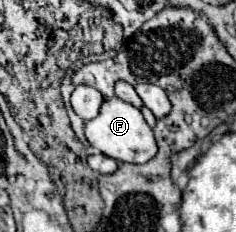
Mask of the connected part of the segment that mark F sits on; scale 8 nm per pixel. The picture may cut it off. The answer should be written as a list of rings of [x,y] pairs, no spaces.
[[[114,97],[106,99],[100,105],[98,117],[86,121],[84,125],[86,139],[92,147],[102,151],[106,157],[114,161],[124,161],[124,163],[146,163],[156,155],[156,141],[152,129],[146,125],[140,109],[132,107],[130,103]]]

